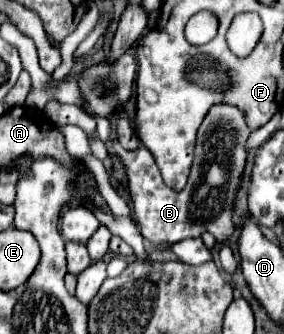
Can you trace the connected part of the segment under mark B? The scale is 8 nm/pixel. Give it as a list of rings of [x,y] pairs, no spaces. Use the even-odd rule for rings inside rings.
[[[228,103],[212,105],[206,113],[206,119],[200,123],[196,133],[194,147],[194,163],[188,175],[188,183],[182,191],[170,191],[164,185],[160,169],[146,147],[138,147],[138,151],[126,151],[120,147],[118,134],[112,130],[108,119],[94,115],[96,131],[106,145],[109,155],[118,155],[128,167],[128,191],[132,199],[134,221],[142,233],[142,237],[154,247],[168,247],[188,237],[200,237],[204,231],[210,231],[218,237],[218,243],[228,241],[236,229],[234,225],[234,201],[240,189],[242,173],[248,157],[248,137],[250,127],[246,123],[246,115]]]

